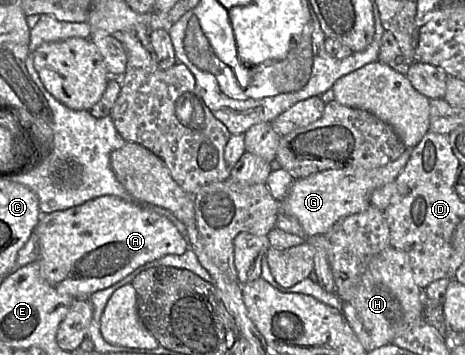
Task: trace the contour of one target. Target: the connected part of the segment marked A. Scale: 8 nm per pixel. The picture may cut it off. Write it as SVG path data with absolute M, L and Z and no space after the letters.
M110 195L42 215L35 233L39 242L39 257L36 262L40 276L58 291L75 299L88 299L91 294L112 286L140 266L166 255L182 255L189 248L188 240L169 219Z

